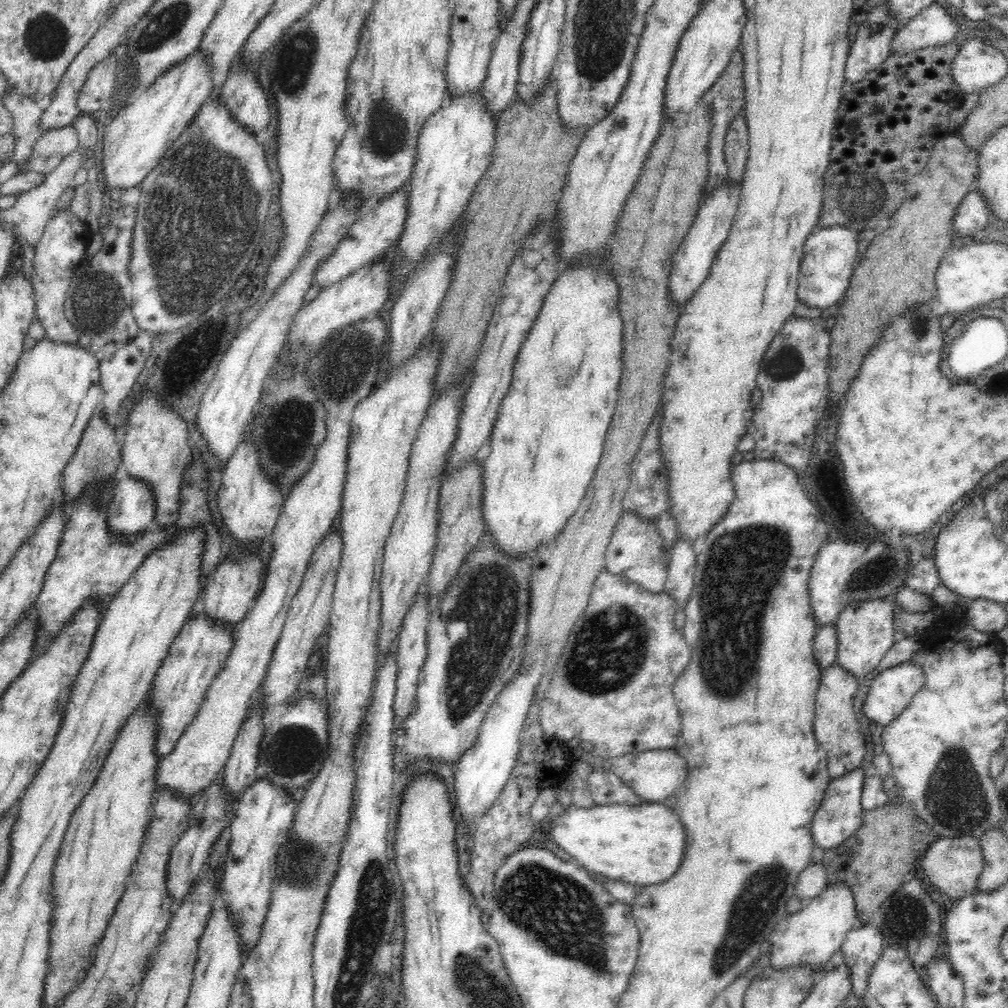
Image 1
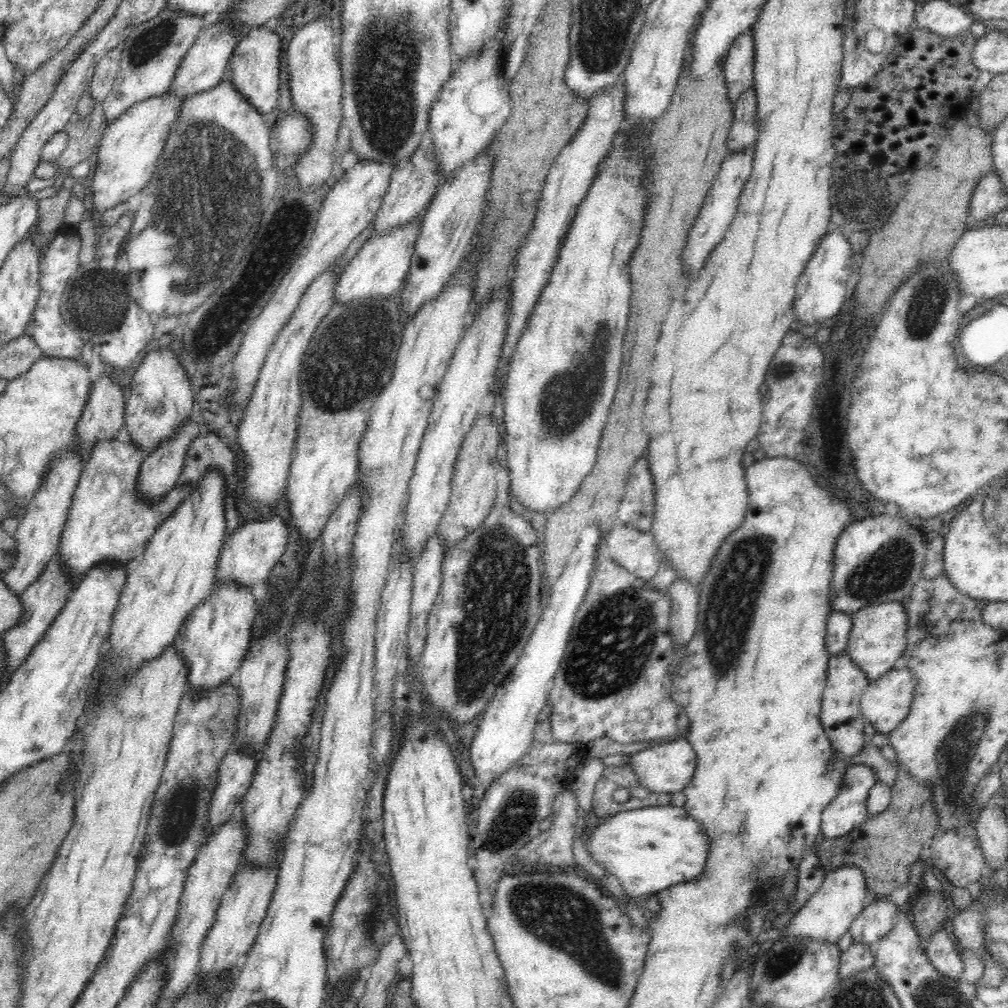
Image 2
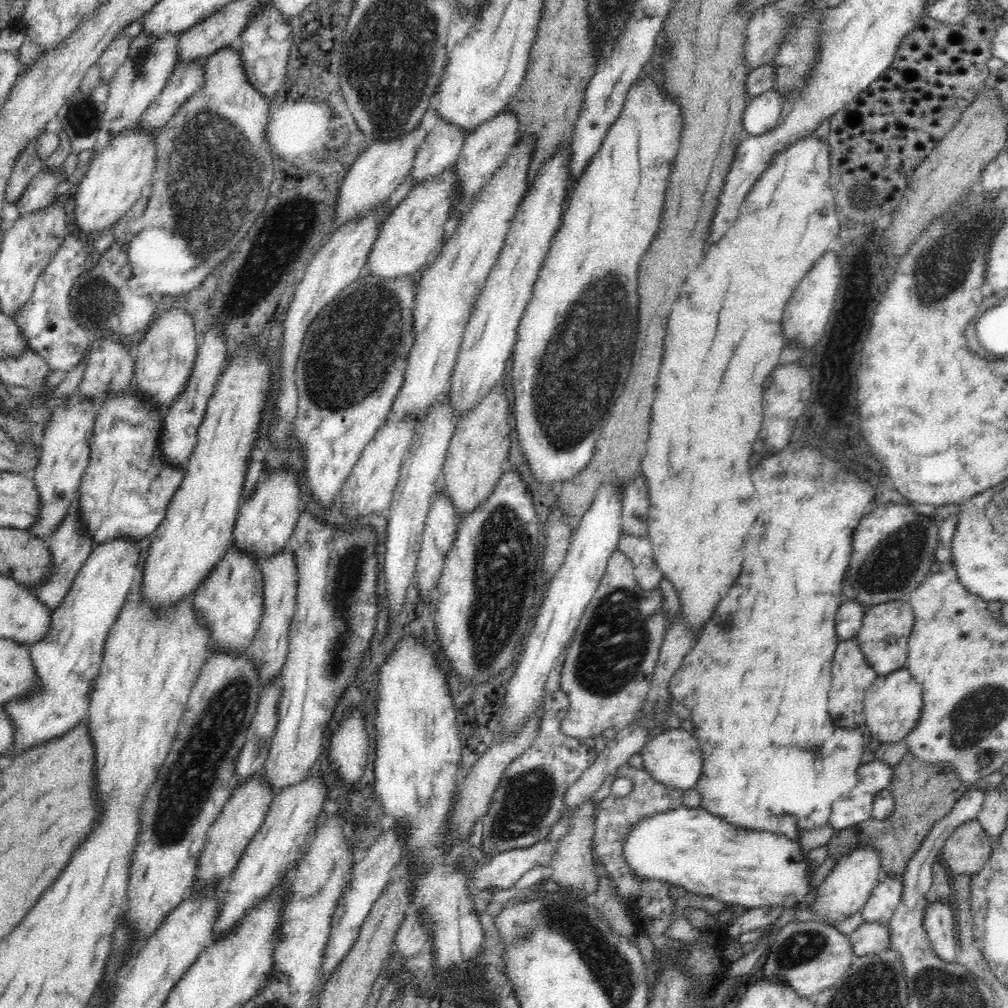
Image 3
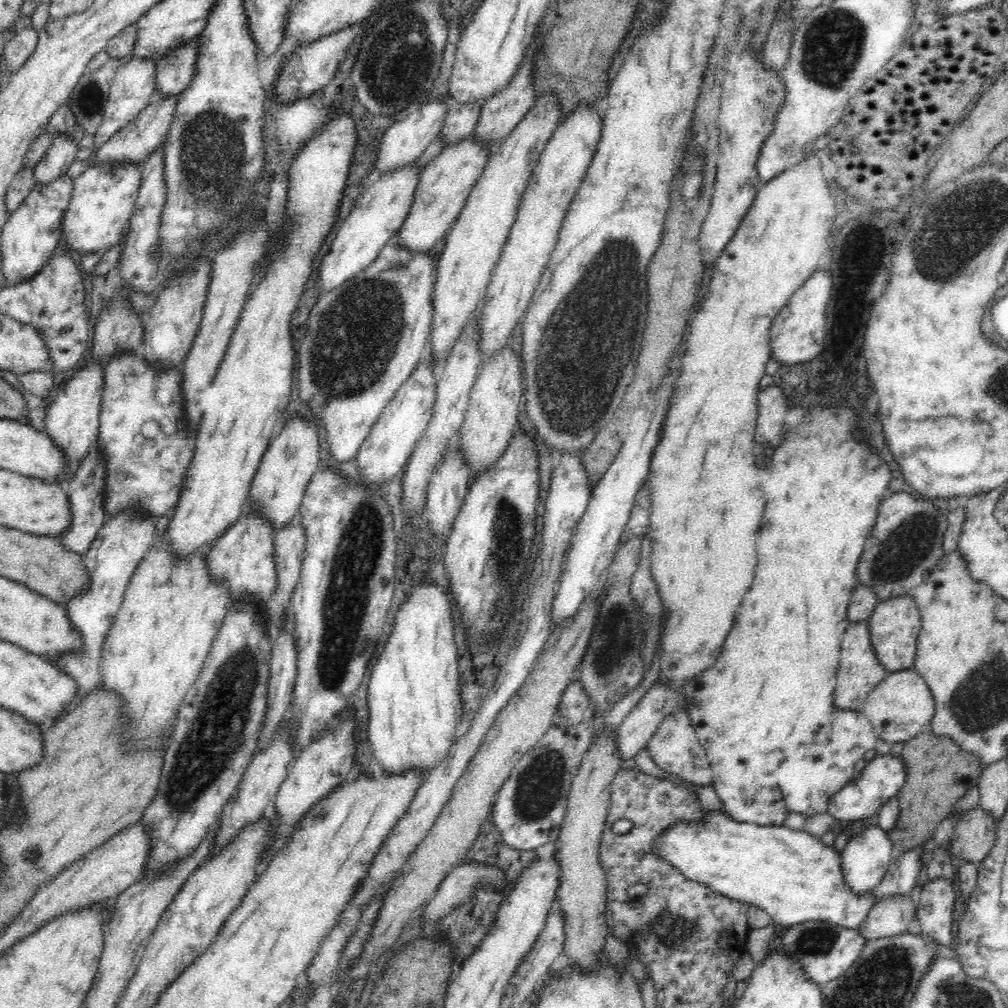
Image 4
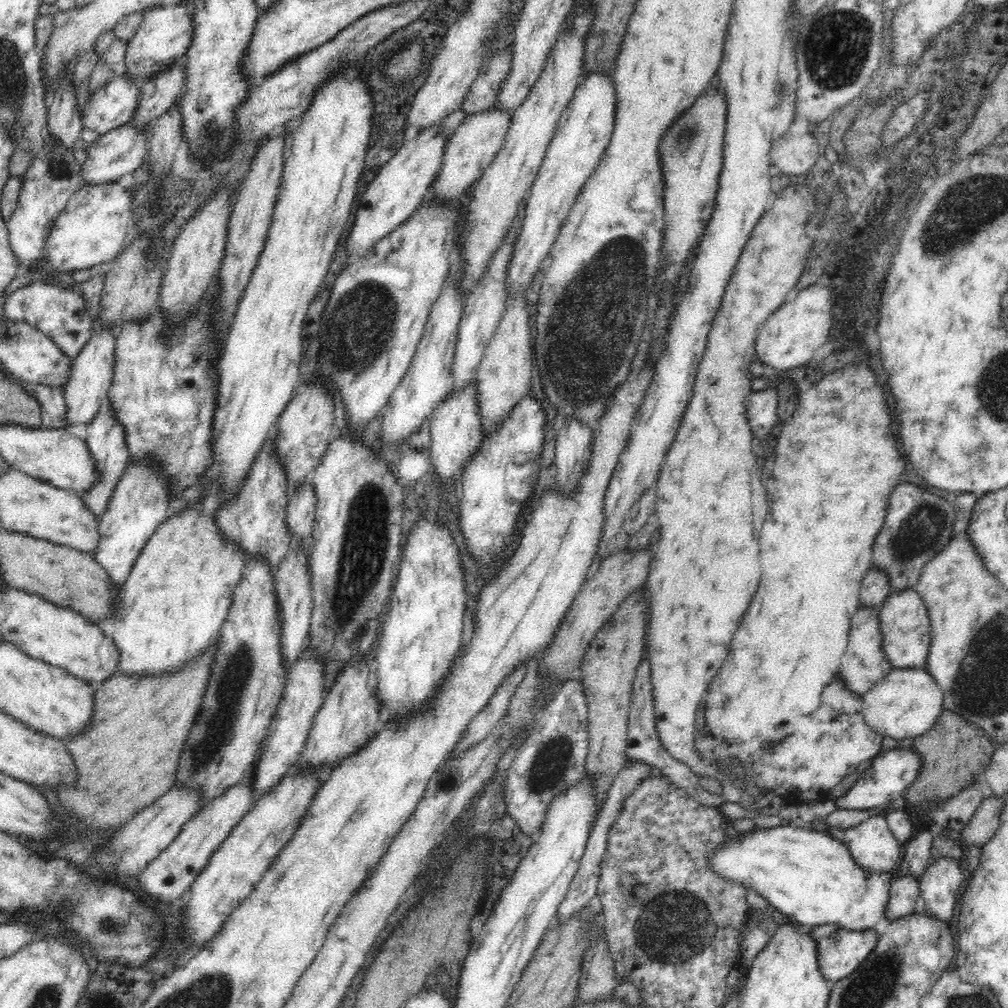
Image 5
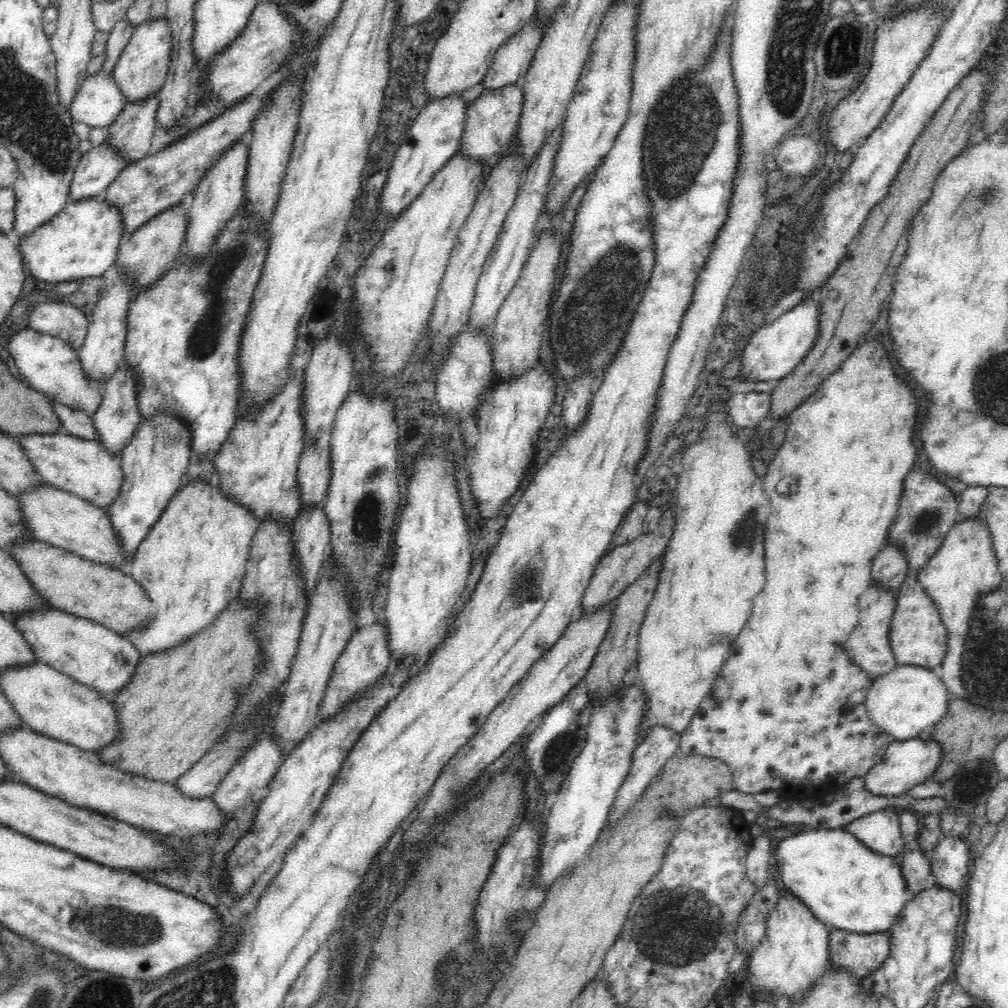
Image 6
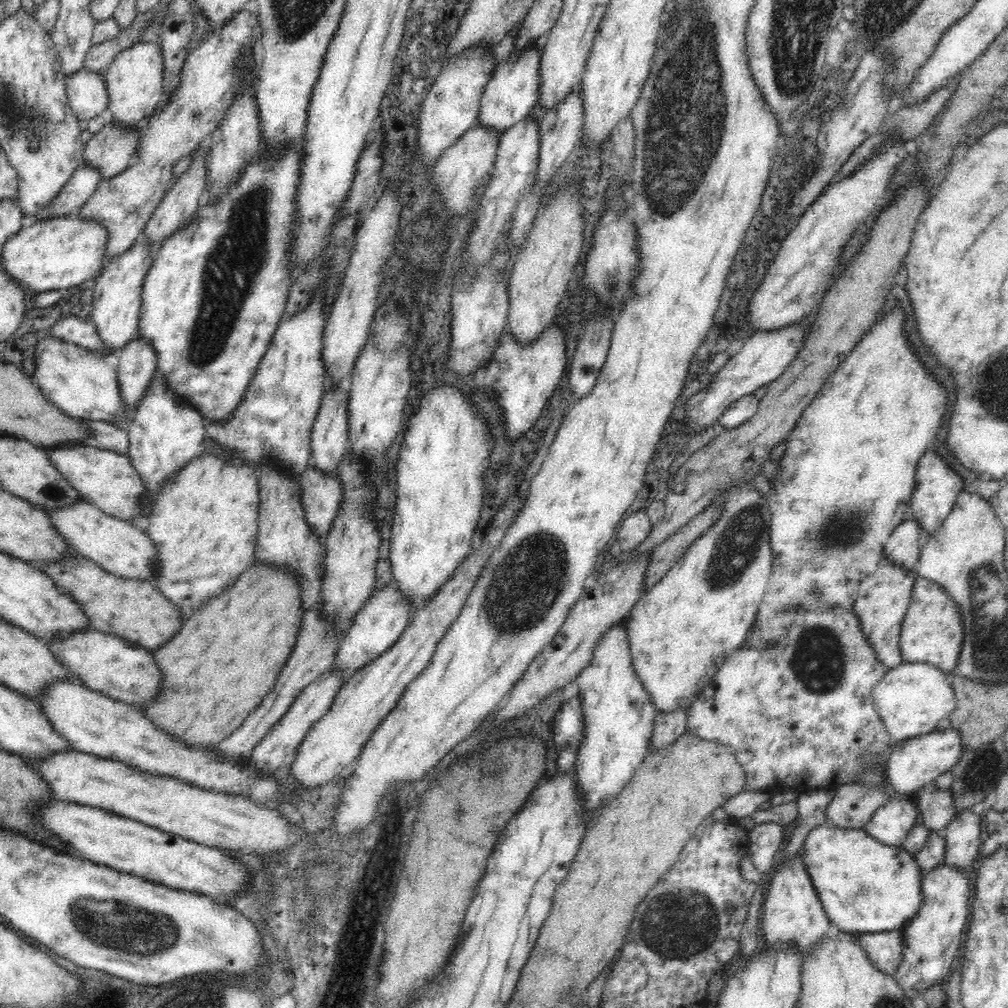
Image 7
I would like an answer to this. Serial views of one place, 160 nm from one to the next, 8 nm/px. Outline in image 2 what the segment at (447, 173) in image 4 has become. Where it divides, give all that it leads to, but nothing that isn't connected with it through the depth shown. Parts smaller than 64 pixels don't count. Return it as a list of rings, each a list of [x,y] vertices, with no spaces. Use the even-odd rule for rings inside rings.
[[[418,216],[387,235],[380,235],[370,242],[365,242],[336,278],[336,284],[332,290],[332,304],[347,305],[397,294],[404,285],[420,226],[421,216]]]

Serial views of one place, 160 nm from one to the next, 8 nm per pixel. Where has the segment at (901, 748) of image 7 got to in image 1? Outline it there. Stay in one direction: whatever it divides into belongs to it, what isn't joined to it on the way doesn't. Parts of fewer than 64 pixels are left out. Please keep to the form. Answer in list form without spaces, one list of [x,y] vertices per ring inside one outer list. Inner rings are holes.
[[[858,767],[829,782],[810,826],[810,835],[812,835],[814,846],[829,851],[848,840],[860,828],[864,811],[860,804],[864,776],[864,770],[862,767]]]

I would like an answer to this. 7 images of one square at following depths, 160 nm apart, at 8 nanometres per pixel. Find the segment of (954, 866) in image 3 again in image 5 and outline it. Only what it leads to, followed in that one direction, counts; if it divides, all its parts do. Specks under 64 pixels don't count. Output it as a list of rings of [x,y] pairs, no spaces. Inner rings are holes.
[[[988,797],[970,816],[970,820],[960,831],[962,844],[965,848],[982,848],[993,836],[999,827],[1000,810],[1005,798]]]

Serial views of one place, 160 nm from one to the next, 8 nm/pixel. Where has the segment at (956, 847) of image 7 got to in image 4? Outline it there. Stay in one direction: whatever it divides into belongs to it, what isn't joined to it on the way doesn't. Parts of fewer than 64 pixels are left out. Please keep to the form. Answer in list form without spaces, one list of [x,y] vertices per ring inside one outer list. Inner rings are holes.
[[[937,878],[933,881],[926,881],[920,890],[917,898],[916,917],[921,925],[921,935],[935,944],[950,948],[952,940],[952,911],[954,910],[955,888],[954,881]]]

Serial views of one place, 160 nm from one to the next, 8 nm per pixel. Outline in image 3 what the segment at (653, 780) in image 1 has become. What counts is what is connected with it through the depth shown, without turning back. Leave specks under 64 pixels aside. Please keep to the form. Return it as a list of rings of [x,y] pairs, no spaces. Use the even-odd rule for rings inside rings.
[[[683,725],[678,729],[660,728],[658,736],[648,741],[639,752],[642,757],[642,768],[658,783],[668,787],[685,791],[692,789],[702,774],[702,751],[698,741],[690,733],[688,726]]]

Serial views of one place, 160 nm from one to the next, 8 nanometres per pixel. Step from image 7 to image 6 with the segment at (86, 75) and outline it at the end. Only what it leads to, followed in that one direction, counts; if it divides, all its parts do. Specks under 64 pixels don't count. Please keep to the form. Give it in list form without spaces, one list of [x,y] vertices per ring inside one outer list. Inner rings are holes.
[[[101,70],[95,75],[87,76],[77,93],[71,117],[91,128],[107,130],[128,104],[113,75],[107,75]]]

